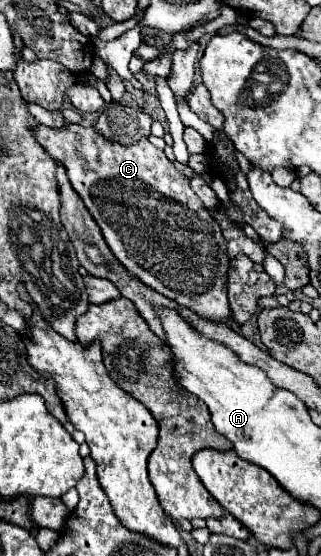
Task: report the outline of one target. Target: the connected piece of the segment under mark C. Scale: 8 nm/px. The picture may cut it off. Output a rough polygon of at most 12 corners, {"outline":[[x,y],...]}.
{"outline":[[38,126],[108,248],[230,318],[220,224],[148,138]]}

